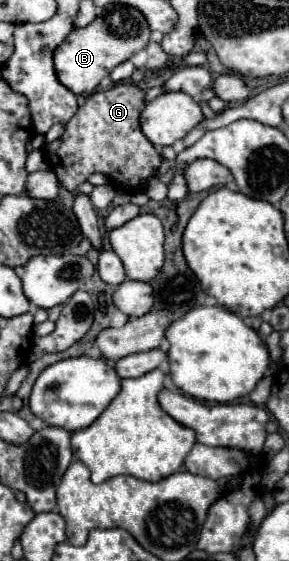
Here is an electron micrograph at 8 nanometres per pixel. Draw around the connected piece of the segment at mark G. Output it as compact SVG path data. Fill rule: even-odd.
M134 83L96 91L64 125L62 137L44 145L50 169L56 173L64 189L76 193L92 173L104 173L114 187L130 187L132 191L142 191L148 185L154 177L152 171L160 167L162 157L140 131L140 113L144 109L142 99L144 91Z

